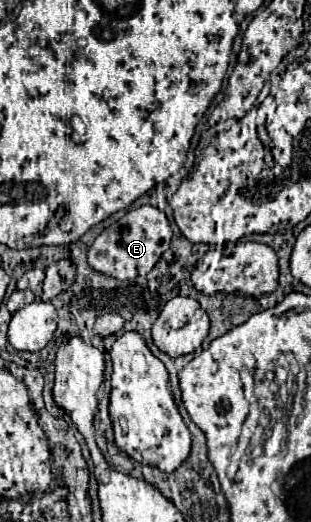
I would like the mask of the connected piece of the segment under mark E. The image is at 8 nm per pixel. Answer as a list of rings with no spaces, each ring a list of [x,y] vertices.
[[[141,206],[135,210],[129,210],[123,218],[113,222],[109,228],[105,228],[89,248],[89,266],[97,272],[103,272],[107,276],[113,276],[117,280],[131,280],[137,276],[145,276],[151,272],[151,268],[157,264],[161,254],[169,248],[171,242],[171,226],[165,216],[155,206]]]

